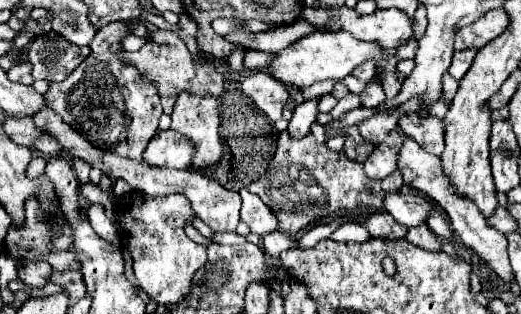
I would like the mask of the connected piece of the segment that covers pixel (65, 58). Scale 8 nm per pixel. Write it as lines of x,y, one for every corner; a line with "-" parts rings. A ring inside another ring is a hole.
55,30
47,34
37,34
29,46
29,62
33,66
31,74
35,80
61,82
85,56
89,56
89,46
75,46
65,40

